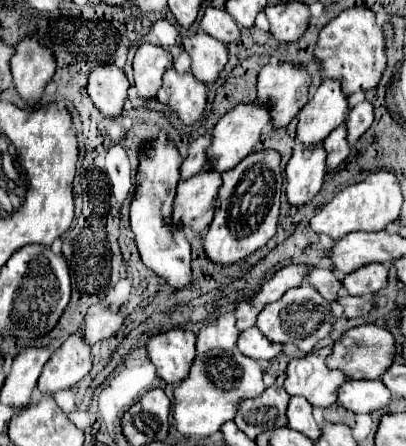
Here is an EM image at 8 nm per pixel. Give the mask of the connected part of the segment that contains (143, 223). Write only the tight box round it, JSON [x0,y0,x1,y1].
[130,139,190,289]

